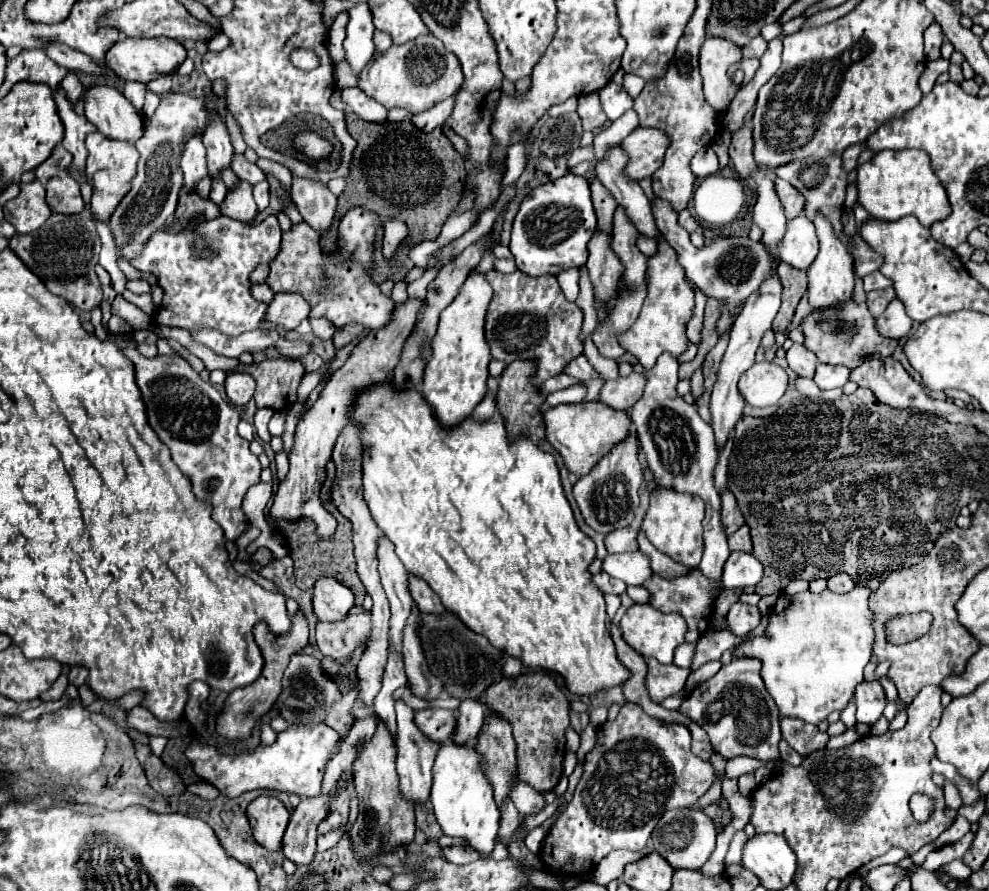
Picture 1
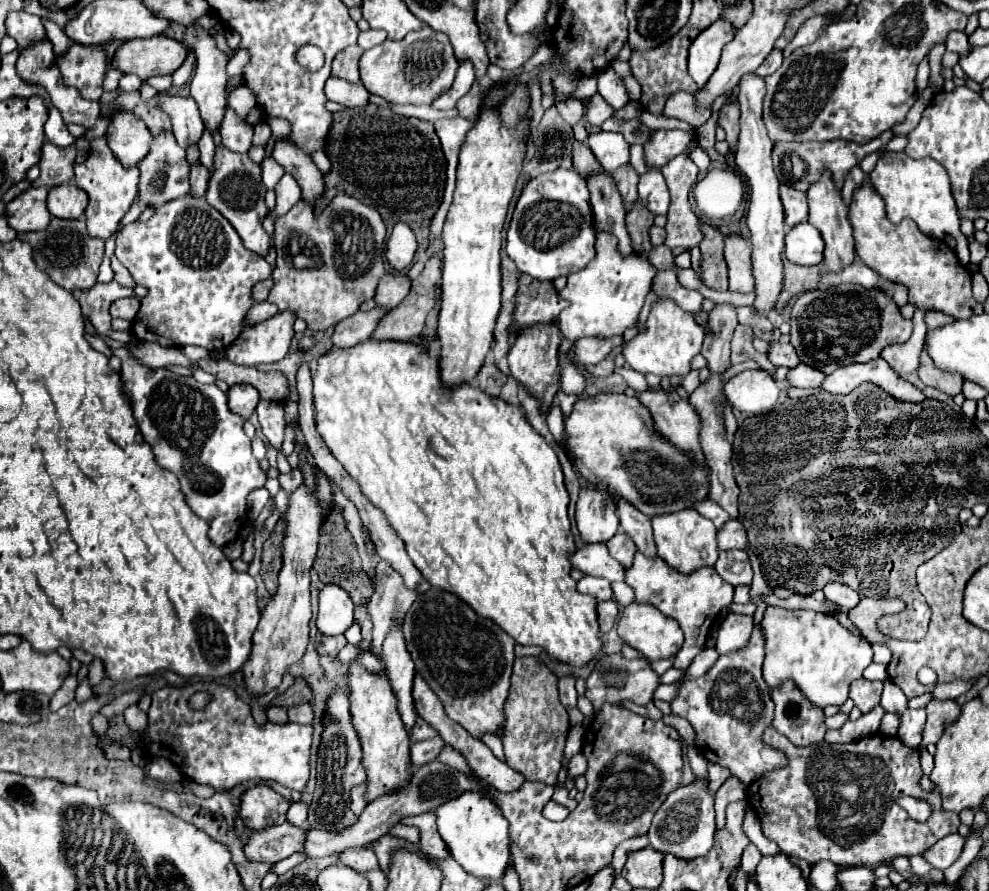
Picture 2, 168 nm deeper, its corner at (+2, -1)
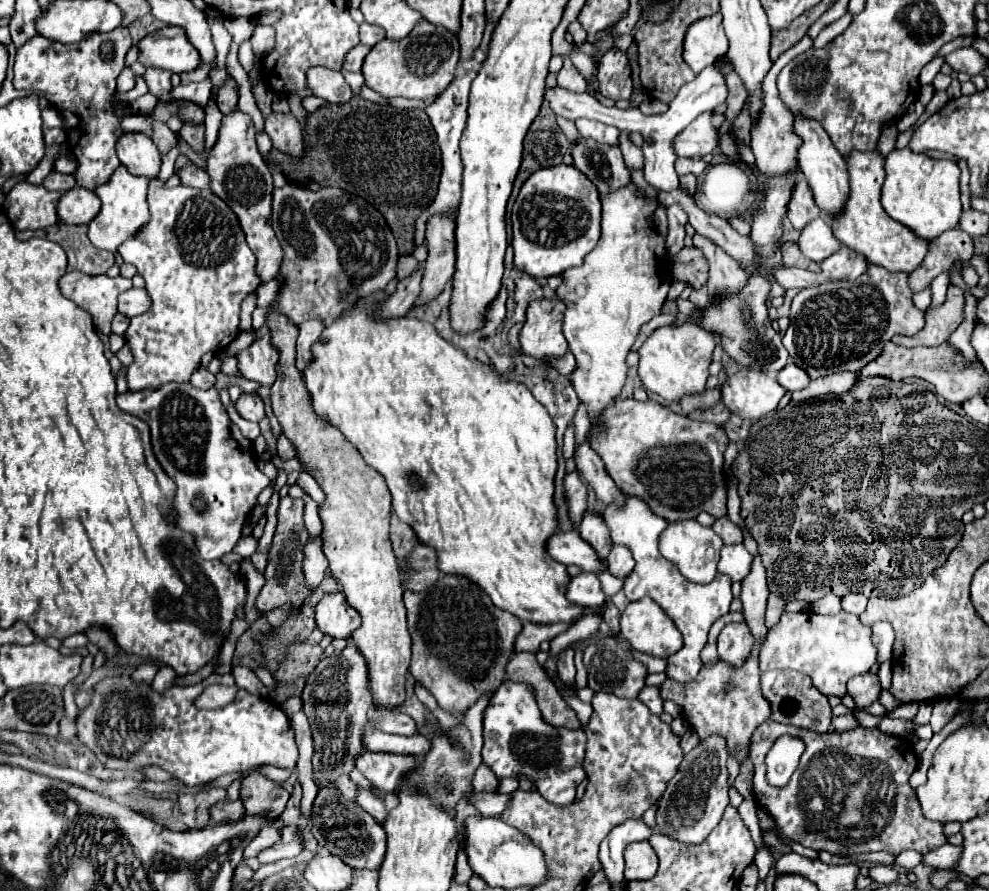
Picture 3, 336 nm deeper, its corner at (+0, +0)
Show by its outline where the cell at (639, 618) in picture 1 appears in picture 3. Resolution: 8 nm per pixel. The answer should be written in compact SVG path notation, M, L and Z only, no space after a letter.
M652 599L634 601L624 609L620 615L620 635L632 649L652 657L666 659L682 649L682 635Z

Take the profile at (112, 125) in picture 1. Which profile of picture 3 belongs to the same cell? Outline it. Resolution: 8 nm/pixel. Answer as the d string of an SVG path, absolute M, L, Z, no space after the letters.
M126 133L122 141L118 141L118 159L132 175L156 177L160 173L162 157L158 147L144 133Z

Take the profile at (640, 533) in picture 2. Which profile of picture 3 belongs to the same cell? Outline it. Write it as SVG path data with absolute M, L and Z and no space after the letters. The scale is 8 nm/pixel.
M584 439L584 443L580 443L580 445L574 445L574 463L576 463L576 469L582 473L584 481L596 491L596 495L602 503L618 497L616 483L606 473L602 459L598 457L598 453L594 453L588 439Z

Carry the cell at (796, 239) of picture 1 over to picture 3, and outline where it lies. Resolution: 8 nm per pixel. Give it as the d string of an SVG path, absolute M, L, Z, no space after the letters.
M824 217L810 221L810 225L806 225L802 229L798 245L800 245L800 251L816 263L820 263L822 259L830 257L832 253L836 253L840 249L840 241L834 237L834 233Z

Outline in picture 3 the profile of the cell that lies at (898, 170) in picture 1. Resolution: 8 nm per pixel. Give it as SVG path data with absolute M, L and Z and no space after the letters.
M908 147L896 149L886 157L886 181L882 185L882 207L884 211L904 227L908 227L912 233L916 233L924 241L932 241L946 229L954 229L958 225L958 219L962 215L962 203L960 203L960 167L952 159L930 159L922 153L914 153Z

